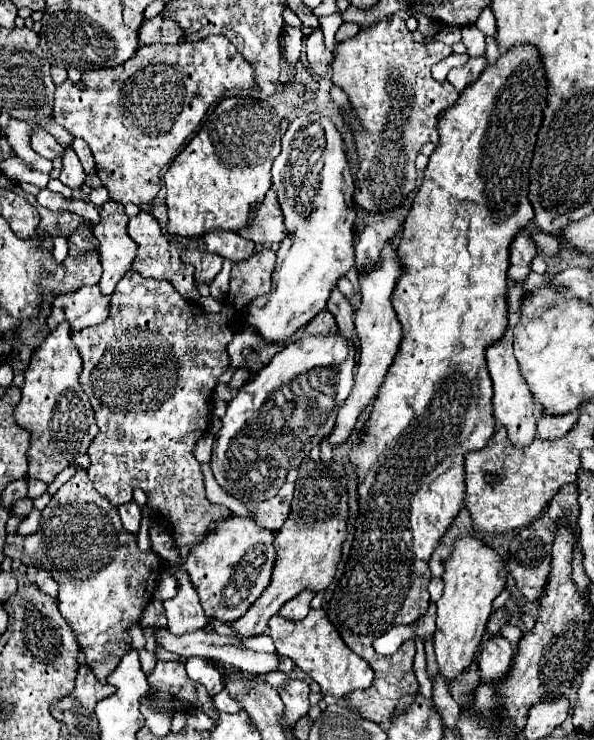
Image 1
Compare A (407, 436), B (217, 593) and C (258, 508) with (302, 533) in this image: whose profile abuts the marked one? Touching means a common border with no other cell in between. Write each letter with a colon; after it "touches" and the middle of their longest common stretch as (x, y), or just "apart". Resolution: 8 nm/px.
A: touches (341, 551)
B: touches (266, 586)
C: touches (289, 509)

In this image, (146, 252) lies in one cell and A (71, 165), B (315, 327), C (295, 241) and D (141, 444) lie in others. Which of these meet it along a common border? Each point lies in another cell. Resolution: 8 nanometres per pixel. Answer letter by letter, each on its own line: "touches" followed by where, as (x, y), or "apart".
A: apart
B: apart
C: apart
D: touches (165, 280)

